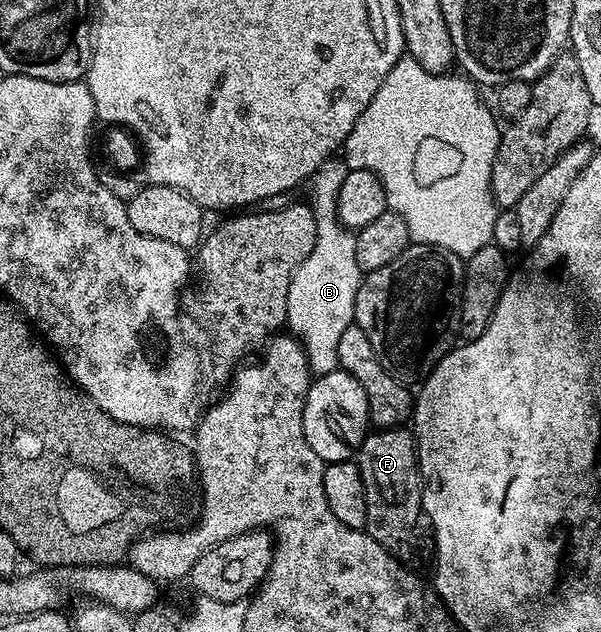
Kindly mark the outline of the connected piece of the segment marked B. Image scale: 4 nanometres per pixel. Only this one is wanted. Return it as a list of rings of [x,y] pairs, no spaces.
[[[329,159],[314,171],[306,182],[307,204],[312,206],[316,220],[314,251],[297,269],[292,270],[290,291],[286,295],[287,328],[304,346],[308,368],[313,374],[333,373],[340,368],[338,343],[342,331],[356,319],[356,296],[362,280],[356,254],[356,233],[344,228],[336,215],[336,200],[342,182],[348,174],[348,164],[342,159]]]

